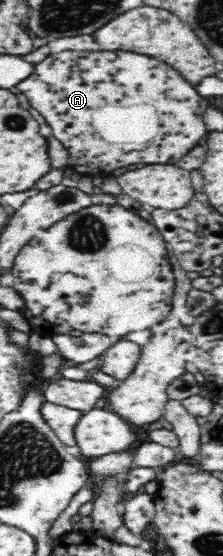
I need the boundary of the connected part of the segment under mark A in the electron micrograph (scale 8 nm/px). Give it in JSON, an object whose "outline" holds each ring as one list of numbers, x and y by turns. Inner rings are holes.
{"outline":[[123,50,51,52,17,88,29,98,31,106,45,116,47,124,53,128,53,136,69,151,68,168,90,177,104,176,105,172,129,164,176,165,177,160,207,134,203,124,207,100,201,98,177,70,143,54]]}

